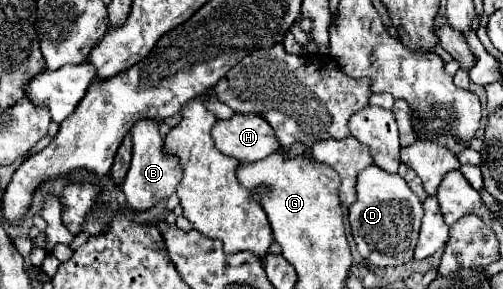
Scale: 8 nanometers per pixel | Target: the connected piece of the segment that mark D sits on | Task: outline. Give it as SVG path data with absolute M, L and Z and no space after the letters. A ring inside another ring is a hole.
M370 165L358 173L356 201L348 207L348 221L358 253L372 265L388 267L410 261L418 241L422 215L424 211L420 199L406 187L406 181L400 175L386 173L376 165Z

